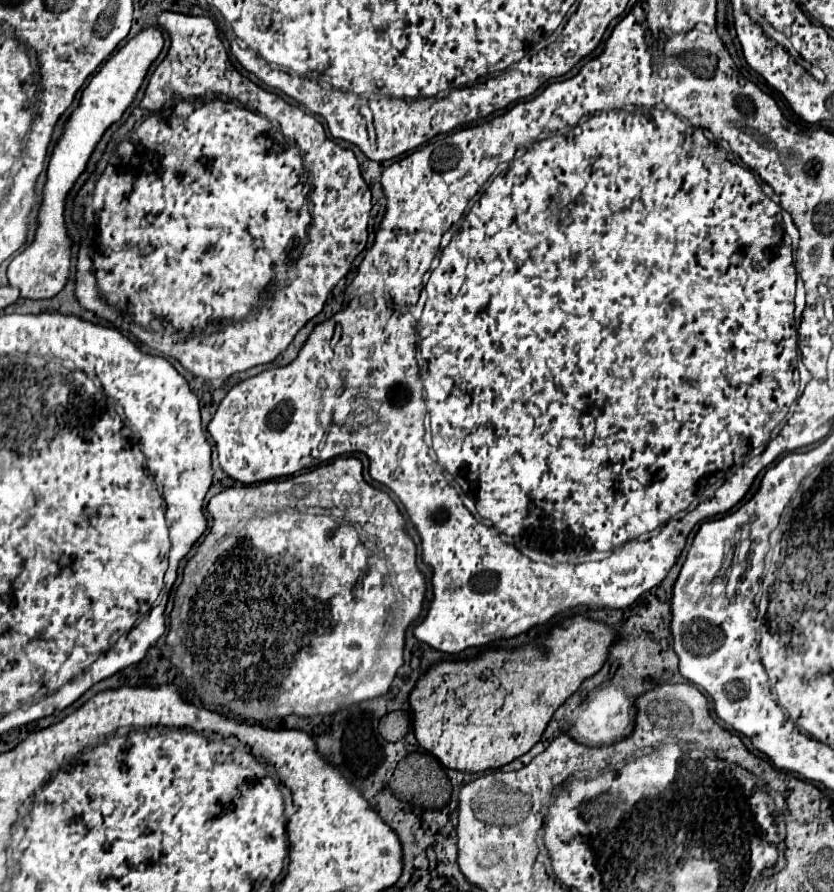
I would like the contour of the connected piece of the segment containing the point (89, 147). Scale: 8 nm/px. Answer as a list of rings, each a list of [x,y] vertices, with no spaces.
[[[157,27],[143,29],[139,35],[135,35],[131,41],[127,41],[109,61],[103,65],[99,73],[89,81],[85,87],[79,107],[69,115],[69,119],[63,125],[63,133],[53,149],[53,155],[49,159],[47,167],[47,179],[43,185],[43,199],[39,205],[39,215],[37,215],[37,231],[33,243],[21,251],[13,261],[9,263],[7,269],[7,279],[9,285],[17,287],[21,291],[21,297],[27,299],[49,299],[55,297],[63,285],[67,283],[69,277],[69,261],[71,261],[71,239],[67,237],[65,231],[65,221],[63,221],[63,209],[65,209],[65,197],[71,191],[73,183],[77,177],[83,173],[89,155],[93,153],[97,141],[105,133],[105,129],[119,121],[129,103],[133,101],[137,89],[141,87],[141,81],[149,69],[149,65],[157,59],[161,53],[165,41],[163,35]]]

